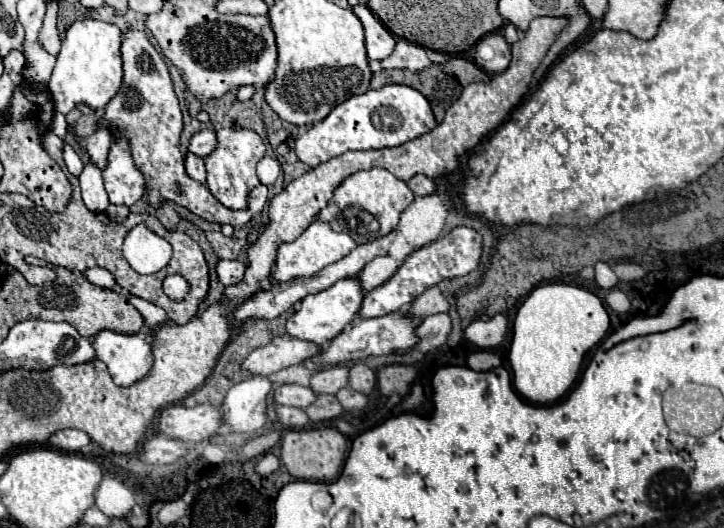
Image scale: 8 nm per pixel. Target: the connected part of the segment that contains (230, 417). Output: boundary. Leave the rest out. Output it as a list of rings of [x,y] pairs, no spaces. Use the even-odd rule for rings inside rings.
[[[257,375],[233,385],[219,407],[223,413],[223,425],[233,433],[259,431],[267,421],[265,403],[269,391],[269,379]]]

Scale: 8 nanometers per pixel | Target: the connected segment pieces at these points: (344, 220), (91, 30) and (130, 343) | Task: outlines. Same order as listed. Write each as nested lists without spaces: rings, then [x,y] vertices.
[[[373,167],[367,171],[357,171],[349,175],[333,193],[331,203],[319,211],[317,219],[325,221],[333,231],[347,233],[355,239],[357,245],[371,243],[383,235],[389,235],[397,229],[401,211],[411,205],[415,199],[413,191],[407,187],[405,181],[391,175],[387,169]]]
[[[79,19],[67,29],[61,41],[61,53],[57,55],[57,65],[49,81],[49,91],[55,99],[57,111],[67,115],[81,103],[91,109],[103,109],[109,103],[109,99],[119,91],[123,79],[119,45],[121,31],[111,23],[97,19]]]
[[[99,331],[93,341],[97,359],[101,359],[113,381],[119,387],[129,387],[143,379],[153,367],[153,345],[147,343],[147,333],[139,331],[133,335]]]

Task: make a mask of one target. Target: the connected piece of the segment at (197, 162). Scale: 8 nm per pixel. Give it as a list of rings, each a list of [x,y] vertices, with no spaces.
[[[187,153],[187,159],[185,159],[185,171],[187,171],[187,175],[189,175],[191,179],[195,179],[195,181],[199,181],[199,183],[207,183],[203,159],[199,159],[197,155]]]

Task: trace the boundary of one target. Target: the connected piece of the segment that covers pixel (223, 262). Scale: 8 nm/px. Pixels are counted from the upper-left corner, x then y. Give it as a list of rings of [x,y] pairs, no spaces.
[[[219,259],[217,265],[217,275],[219,275],[219,281],[223,285],[231,285],[231,283],[239,283],[243,279],[243,273],[245,273],[245,263],[243,261],[227,261],[227,259]]]

